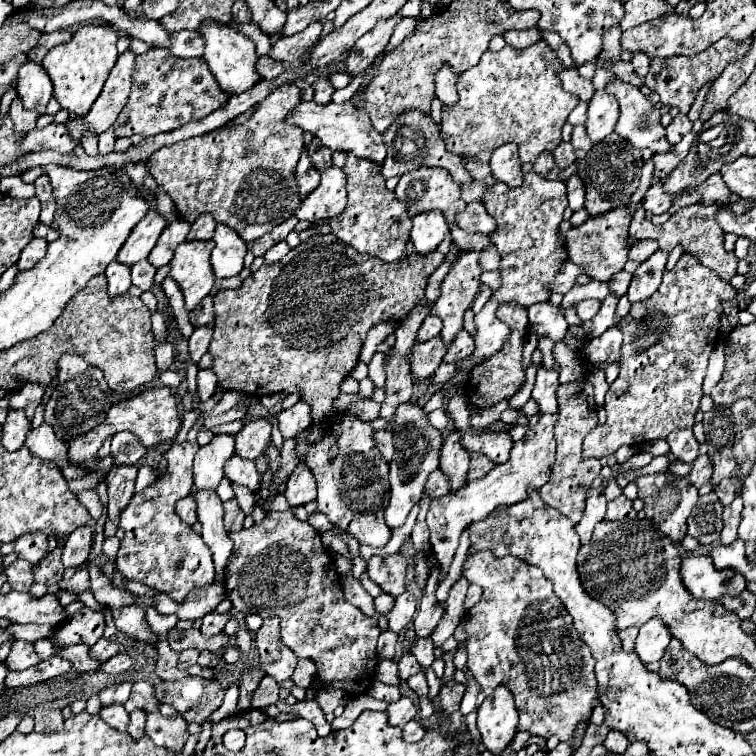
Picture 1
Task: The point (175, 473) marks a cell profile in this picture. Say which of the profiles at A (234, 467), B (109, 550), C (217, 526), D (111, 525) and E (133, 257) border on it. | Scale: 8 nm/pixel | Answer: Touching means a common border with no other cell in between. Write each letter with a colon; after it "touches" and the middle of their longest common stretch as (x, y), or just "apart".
A: apart
B: touches (118, 550)
C: touches (211, 555)
D: touches (124, 510)
E: apart

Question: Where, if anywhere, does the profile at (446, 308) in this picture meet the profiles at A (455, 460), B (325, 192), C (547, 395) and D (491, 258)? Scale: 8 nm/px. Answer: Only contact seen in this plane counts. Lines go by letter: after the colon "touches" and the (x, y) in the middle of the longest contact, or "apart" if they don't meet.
A: apart
B: apart
C: apart
D: touches (479, 262)

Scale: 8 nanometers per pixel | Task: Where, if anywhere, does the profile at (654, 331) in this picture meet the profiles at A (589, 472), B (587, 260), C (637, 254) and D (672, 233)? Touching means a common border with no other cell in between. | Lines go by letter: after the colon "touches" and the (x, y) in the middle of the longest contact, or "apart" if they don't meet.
A: touches (582, 444)
B: apart
C: apart
D: touches (707, 267)

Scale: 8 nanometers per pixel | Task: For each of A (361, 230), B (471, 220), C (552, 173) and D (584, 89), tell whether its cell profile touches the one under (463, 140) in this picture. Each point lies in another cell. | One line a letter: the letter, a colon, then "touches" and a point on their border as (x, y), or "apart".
A: apart
B: apart
C: touches (541, 153)
D: touches (564, 88)

